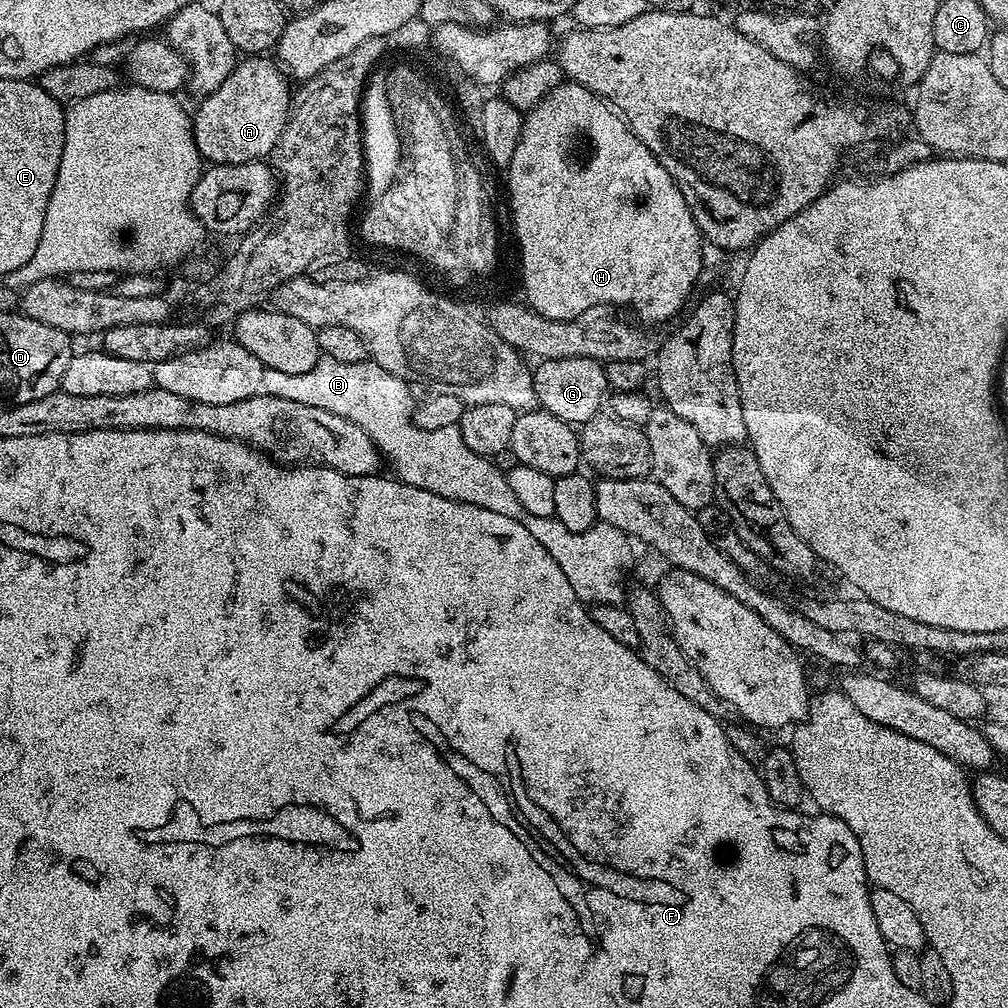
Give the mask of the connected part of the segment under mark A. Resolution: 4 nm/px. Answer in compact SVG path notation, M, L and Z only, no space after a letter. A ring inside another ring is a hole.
M264 54L241 59L236 69L208 96L199 101L192 116L192 137L201 157L212 164L237 164L271 157L288 121L293 89L283 67Z

